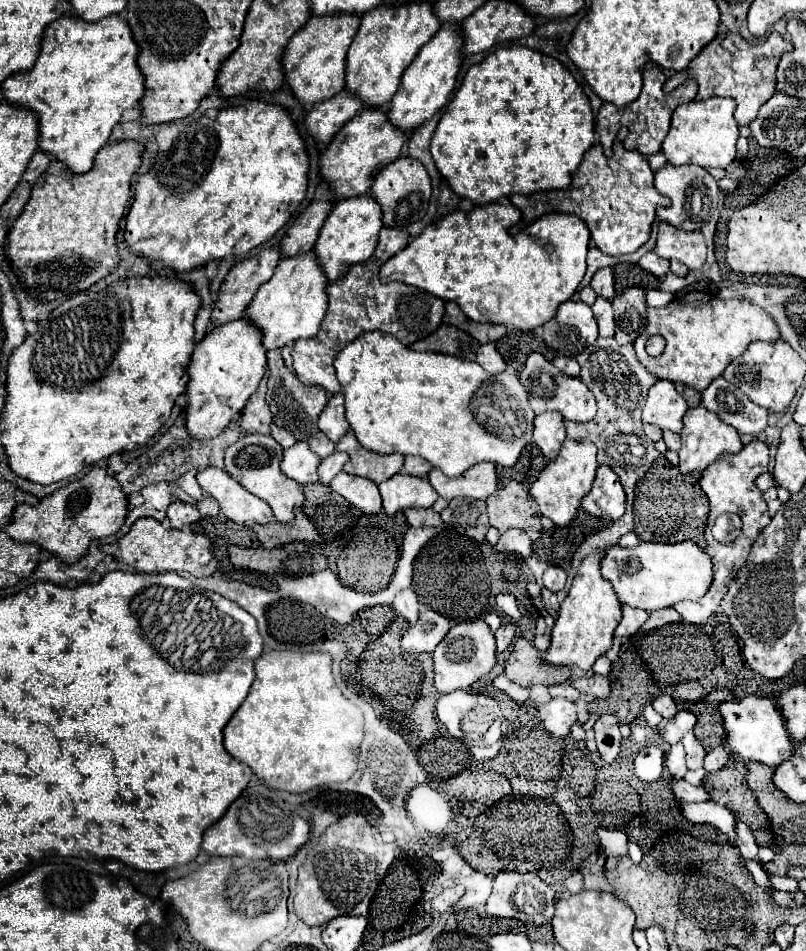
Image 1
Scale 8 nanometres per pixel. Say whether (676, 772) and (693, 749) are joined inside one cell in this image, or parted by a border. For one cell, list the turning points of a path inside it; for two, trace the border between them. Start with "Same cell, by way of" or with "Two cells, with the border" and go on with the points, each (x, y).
Two cells, with the border (680, 743), (684, 746), (684, 751), (686, 754), (685, 760), (688, 770)

